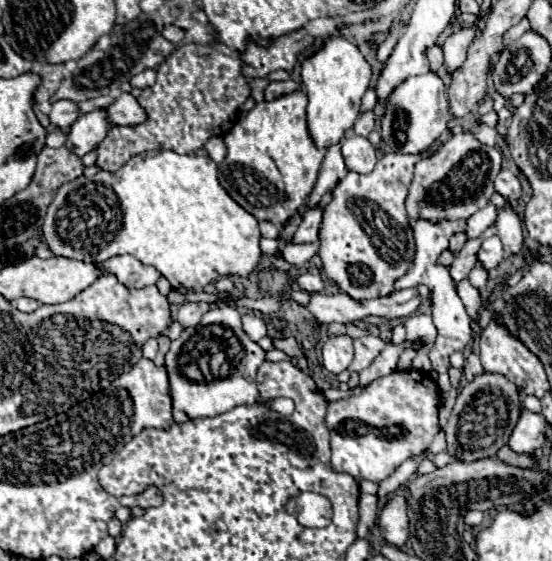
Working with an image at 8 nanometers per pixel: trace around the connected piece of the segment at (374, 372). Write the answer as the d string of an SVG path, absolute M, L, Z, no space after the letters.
M408 341L404 345L388 343L386 349L374 359L374 363L368 369L360 371L360 385L368 385L370 381L374 381L378 377L384 377L384 375L390 375L392 371L396 371L396 361L406 347L412 347L412 345Z

